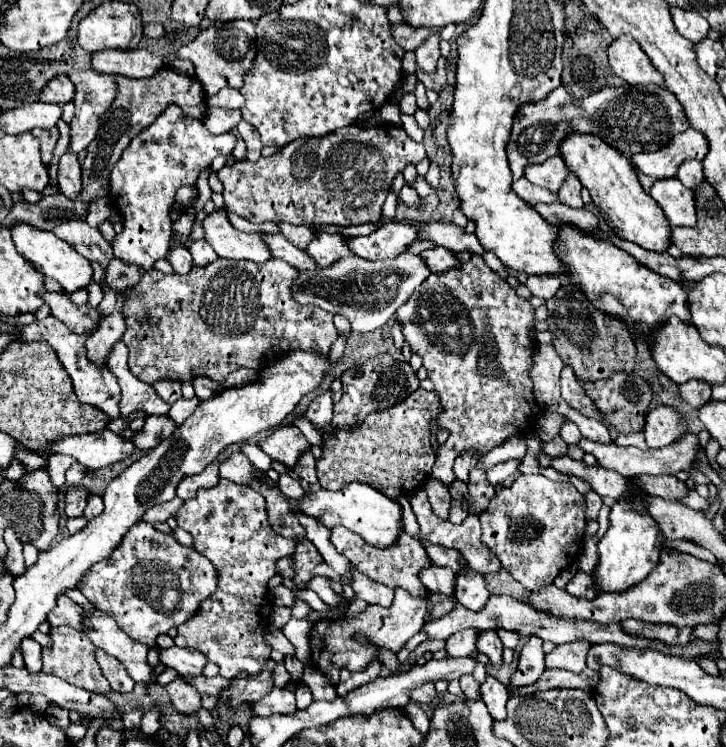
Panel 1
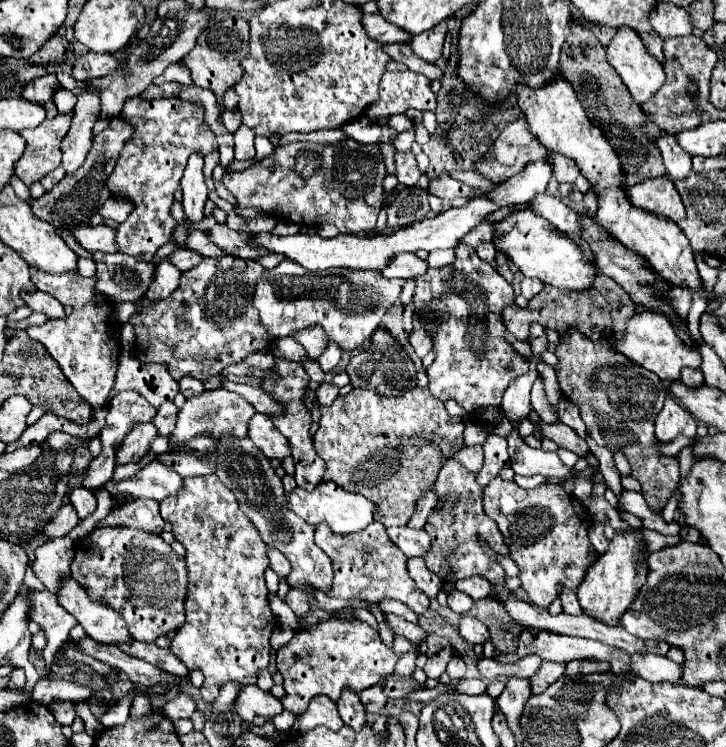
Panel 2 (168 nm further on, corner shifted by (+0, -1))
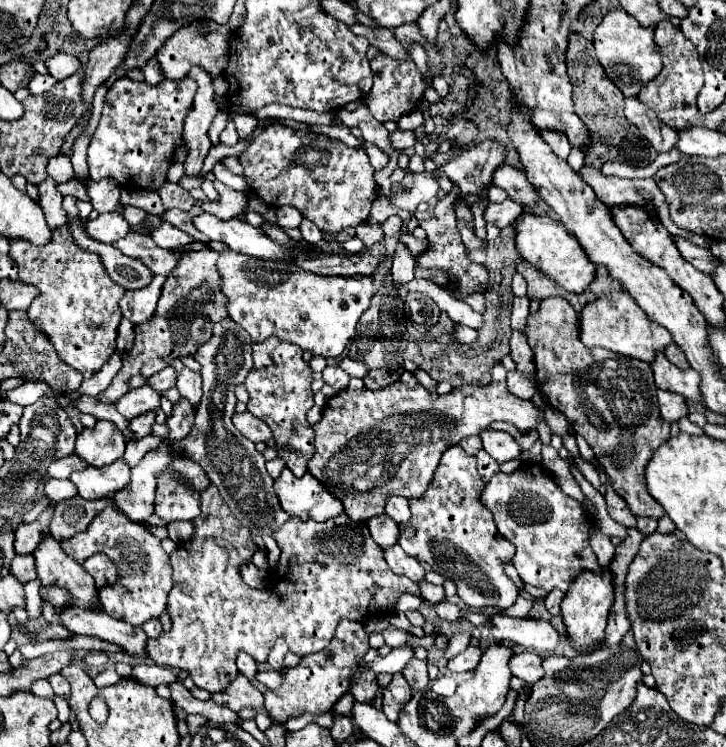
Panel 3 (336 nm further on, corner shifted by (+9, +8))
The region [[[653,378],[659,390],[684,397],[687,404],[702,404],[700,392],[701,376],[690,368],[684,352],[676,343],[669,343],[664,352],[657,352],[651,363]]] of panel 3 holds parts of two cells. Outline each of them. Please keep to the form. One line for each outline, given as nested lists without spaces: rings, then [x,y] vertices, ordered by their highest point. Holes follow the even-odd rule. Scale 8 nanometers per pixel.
[[[669,343],[668,347],[665,348],[664,356],[673,363],[674,366],[678,368],[690,368],[690,363],[686,359],[684,352],[681,351],[680,346],[676,345],[676,343]]]
[[[657,352],[651,363],[653,378],[659,390],[672,392],[684,397],[687,404],[702,404],[700,392],[701,376],[692,368],[678,368],[670,363],[664,352]]]

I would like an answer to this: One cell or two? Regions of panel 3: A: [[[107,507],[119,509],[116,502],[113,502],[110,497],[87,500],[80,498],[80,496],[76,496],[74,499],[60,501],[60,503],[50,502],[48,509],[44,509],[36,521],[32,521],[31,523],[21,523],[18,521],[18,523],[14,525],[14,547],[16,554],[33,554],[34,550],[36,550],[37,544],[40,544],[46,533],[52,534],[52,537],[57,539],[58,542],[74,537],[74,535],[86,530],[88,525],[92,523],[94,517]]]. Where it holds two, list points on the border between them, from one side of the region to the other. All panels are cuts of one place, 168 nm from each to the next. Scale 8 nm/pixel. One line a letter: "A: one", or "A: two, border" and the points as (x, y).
A: two, border (55, 503), (54, 513), (48, 523), (48, 532)

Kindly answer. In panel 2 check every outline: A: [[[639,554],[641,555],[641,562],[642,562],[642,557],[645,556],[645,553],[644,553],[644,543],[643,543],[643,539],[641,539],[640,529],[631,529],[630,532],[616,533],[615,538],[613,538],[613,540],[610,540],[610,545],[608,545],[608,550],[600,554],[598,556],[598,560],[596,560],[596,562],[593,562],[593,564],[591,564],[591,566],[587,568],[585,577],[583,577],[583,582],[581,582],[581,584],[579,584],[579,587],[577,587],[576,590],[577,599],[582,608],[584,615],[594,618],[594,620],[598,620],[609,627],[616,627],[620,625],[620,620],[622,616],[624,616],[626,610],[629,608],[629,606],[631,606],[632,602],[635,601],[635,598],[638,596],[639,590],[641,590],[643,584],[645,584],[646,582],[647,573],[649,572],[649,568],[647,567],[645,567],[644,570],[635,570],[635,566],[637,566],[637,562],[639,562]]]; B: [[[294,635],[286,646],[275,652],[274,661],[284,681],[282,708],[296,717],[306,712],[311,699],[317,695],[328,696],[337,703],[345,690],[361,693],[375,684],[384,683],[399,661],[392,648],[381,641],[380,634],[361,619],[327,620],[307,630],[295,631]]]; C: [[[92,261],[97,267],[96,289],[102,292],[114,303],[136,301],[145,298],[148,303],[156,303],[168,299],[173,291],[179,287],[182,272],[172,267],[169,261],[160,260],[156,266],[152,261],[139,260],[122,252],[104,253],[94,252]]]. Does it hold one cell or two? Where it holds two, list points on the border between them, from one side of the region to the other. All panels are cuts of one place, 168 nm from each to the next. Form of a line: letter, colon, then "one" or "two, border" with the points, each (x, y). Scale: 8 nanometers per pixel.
A: one
B: one
C: two, border (156, 266), (155, 275), (144, 293), (144, 297)

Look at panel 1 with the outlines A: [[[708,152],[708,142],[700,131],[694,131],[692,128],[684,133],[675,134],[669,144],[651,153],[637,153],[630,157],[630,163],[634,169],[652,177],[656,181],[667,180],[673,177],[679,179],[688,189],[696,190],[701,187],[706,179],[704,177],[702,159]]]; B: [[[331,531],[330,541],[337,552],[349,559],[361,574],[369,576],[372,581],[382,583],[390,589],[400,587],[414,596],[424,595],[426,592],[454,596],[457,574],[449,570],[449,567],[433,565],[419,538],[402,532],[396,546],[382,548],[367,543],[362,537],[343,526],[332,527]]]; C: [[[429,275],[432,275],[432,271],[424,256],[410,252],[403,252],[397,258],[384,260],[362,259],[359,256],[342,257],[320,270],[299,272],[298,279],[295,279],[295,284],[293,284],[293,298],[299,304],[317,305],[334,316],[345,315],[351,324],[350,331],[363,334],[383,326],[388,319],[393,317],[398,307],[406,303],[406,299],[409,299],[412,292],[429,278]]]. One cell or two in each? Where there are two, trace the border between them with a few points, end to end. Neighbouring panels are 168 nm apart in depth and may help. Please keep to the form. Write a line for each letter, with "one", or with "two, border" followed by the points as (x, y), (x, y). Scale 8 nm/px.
A: two, border (701, 161), (687, 158), (677, 168), (676, 176)
B: two, border (433, 565), (426, 566), (419, 572), (420, 582), (426, 591)
C: one

